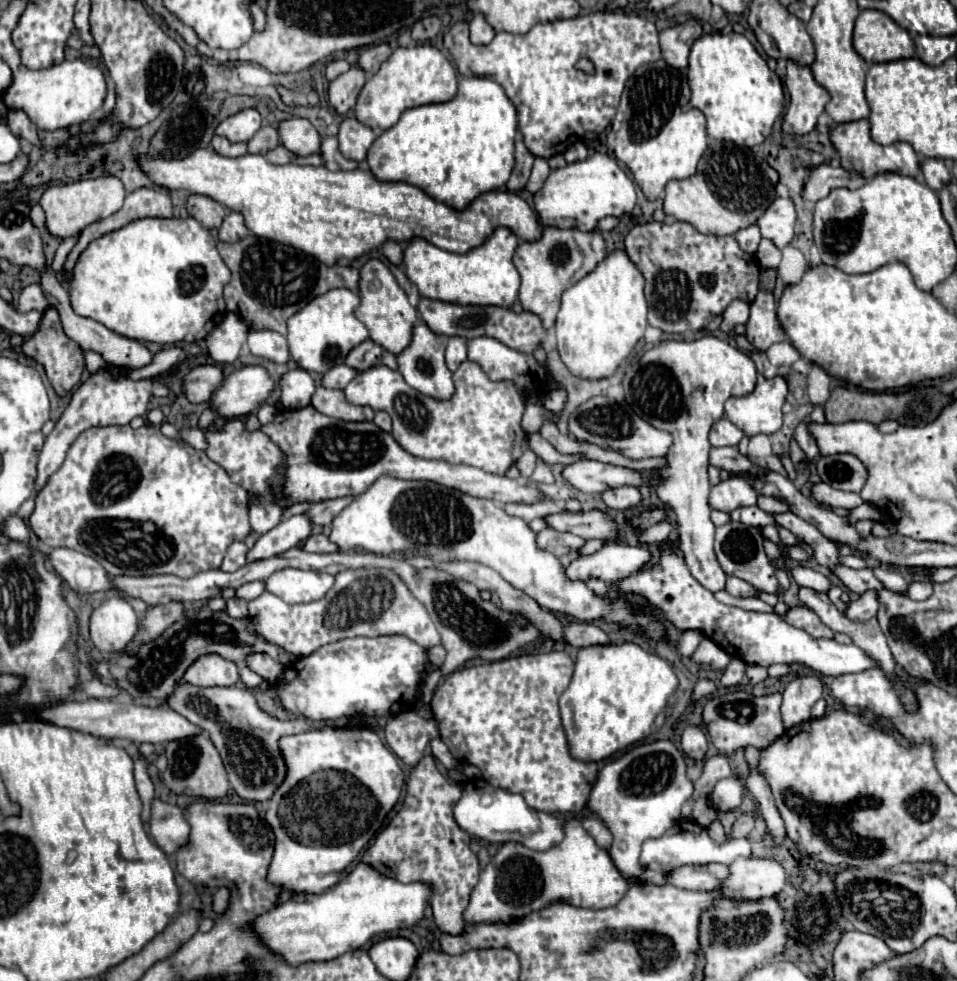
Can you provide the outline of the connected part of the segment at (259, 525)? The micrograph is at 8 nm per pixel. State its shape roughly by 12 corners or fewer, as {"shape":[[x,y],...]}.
{"shape":[[244,420],[206,430],[206,454],[248,492],[252,530],[280,524],[286,456]]}

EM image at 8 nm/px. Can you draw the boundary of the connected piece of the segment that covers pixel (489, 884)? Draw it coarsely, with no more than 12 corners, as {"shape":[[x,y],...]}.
{"shape":[[568,818],[546,852],[500,846],[466,924],[512,924],[552,902],[608,908],[628,890]]}

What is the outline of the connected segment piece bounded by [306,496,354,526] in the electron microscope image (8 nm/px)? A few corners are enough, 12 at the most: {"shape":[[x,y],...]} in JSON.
{"shape":[[354,496],[322,500],[306,512],[314,524],[326,526]]}

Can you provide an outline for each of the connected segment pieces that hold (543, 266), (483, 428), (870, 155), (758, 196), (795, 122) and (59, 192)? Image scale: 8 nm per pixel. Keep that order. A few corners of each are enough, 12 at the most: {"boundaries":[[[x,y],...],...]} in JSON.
{"boundaries":[[[544,226],[512,262],[520,304],[552,328],[560,294],[606,256],[604,238]],[[464,360],[450,400],[378,364],[344,388],[412,456],[506,474],[522,392]],[[868,120],[836,124],[830,140],[846,170],[864,178],[896,172],[916,178],[908,142],[870,138]],[[710,140],[698,172],[666,184],[664,212],[734,234],[776,198],[778,172]],[[788,60],[788,134],[812,132],[830,100],[810,66]],[[116,176],[48,186],[46,226],[68,238],[122,208]]]}

